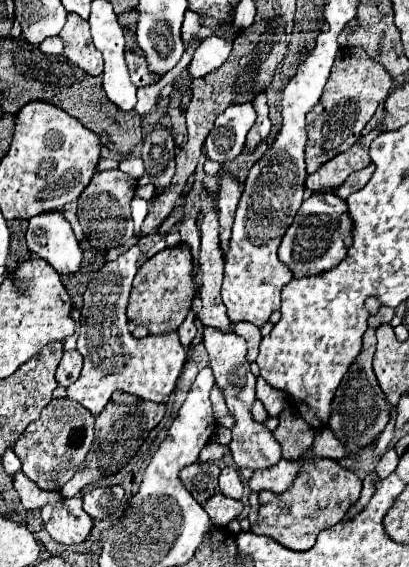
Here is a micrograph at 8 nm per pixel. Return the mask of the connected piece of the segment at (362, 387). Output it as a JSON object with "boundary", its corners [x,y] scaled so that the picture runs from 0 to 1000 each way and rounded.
{"boundary":[[[914,577],[895,580],[885,626],[875,626],[870,640],[851,651],[851,658],[841,661],[841,668],[822,690],[817,714],[812,714],[812,739],[802,750],[812,757],[812,764],[851,788],[856,799],[875,799],[890,788],[910,785],[949,746],[949,711],[919,672],[919,661],[910,658],[910,630],[919,619],[919,591],[914,587],[919,587]]]}

